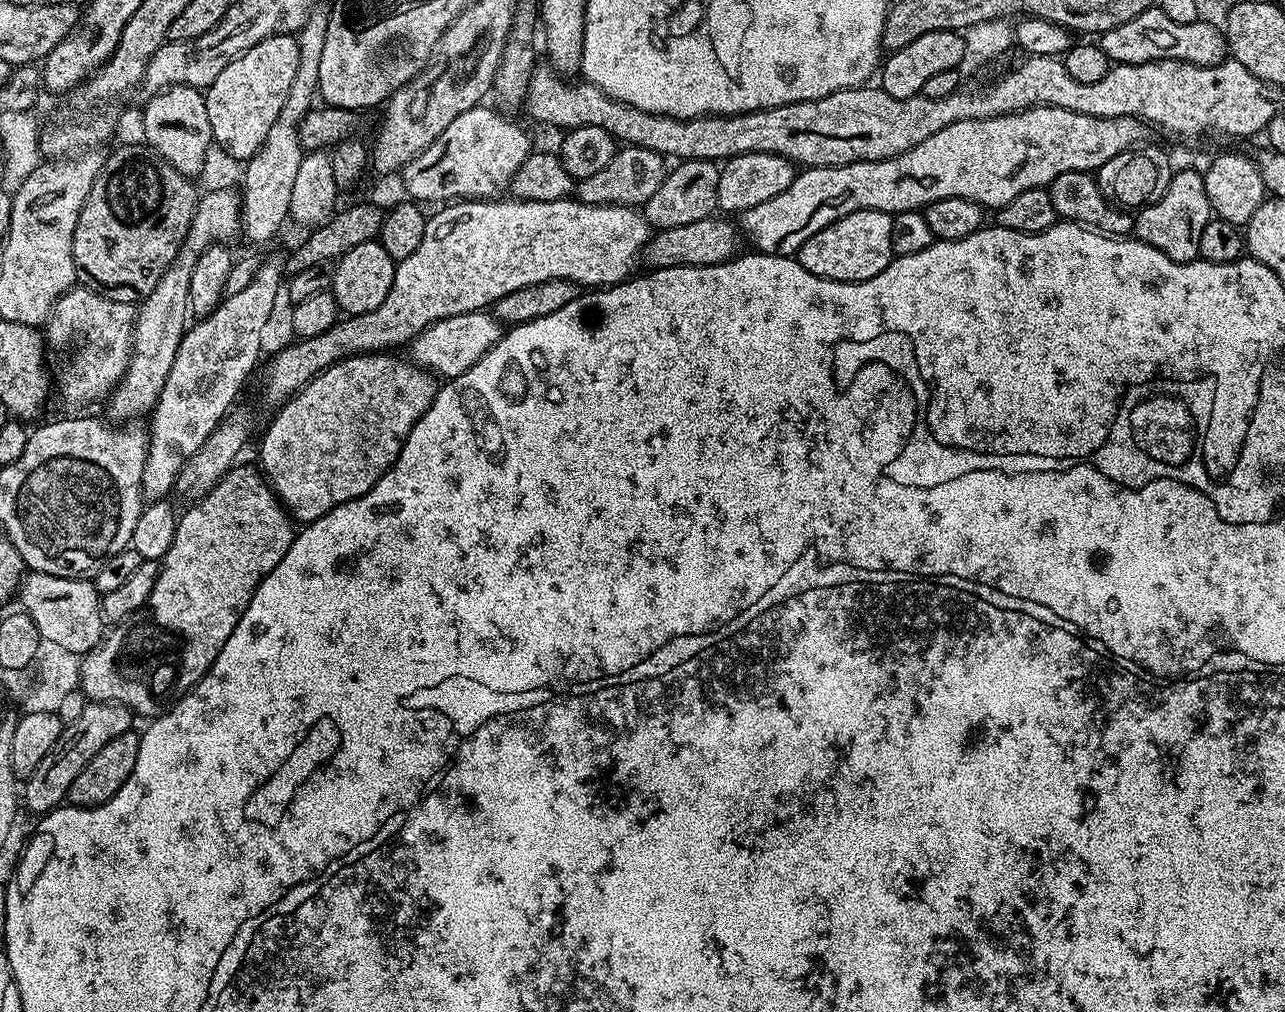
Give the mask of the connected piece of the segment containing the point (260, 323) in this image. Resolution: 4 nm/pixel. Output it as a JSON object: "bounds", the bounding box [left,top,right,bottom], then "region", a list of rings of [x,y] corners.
{"bounds":[142,255,286,501],"region":[[[282,255],[265,259],[260,265],[258,274],[246,290],[241,290],[233,296],[225,296],[220,305],[210,315],[195,321],[196,325],[189,327],[178,346],[178,354],[174,354],[174,366],[170,366],[170,374],[166,374],[166,386],[162,386],[156,406],[150,413],[152,428],[148,432],[148,457],[142,470],[142,490],[145,501],[162,500],[176,487],[176,479],[182,466],[194,453],[200,449],[202,442],[210,438],[225,416],[228,415],[236,395],[244,388],[248,380],[248,372],[256,368],[260,360],[260,347],[264,344],[264,327],[276,308],[276,295],[281,295],[282,285],[286,280],[286,260]]]}

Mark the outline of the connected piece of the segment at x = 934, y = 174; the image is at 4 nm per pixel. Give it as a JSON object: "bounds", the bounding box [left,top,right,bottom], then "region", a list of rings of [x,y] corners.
{"bounds":[738,108,1149,256],"region":[[[1027,108],[1012,112],[1009,116],[988,116],[985,120],[963,120],[930,134],[926,142],[918,142],[908,152],[889,160],[859,160],[853,164],[839,164],[833,168],[804,168],[790,182],[782,194],[774,194],[770,202],[762,202],[750,210],[739,213],[738,227],[753,244],[757,253],[766,256],[791,256],[799,253],[806,238],[814,238],[818,230],[854,214],[858,210],[878,210],[895,214],[923,209],[925,206],[946,198],[966,198],[988,210],[1006,206],[1006,202],[1018,198],[1022,190],[1034,190],[1052,183],[1058,174],[1067,172],[1095,173],[1110,158],[1137,147],[1138,142],[1149,139],[1149,125],[1129,116],[1122,118],[1098,118],[1074,110],[1061,108]]]}

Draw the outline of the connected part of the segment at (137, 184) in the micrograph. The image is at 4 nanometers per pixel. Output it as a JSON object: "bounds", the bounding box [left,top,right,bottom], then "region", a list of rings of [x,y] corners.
{"bounds":[72,143,198,306],"region":[[[147,143],[124,144],[105,155],[104,165],[90,186],[90,194],[78,214],[72,235],[72,257],[76,279],[83,287],[102,294],[114,302],[136,306],[158,286],[158,282],[184,244],[190,222],[196,213],[198,191],[191,179],[182,175],[166,158],[159,156]]]}

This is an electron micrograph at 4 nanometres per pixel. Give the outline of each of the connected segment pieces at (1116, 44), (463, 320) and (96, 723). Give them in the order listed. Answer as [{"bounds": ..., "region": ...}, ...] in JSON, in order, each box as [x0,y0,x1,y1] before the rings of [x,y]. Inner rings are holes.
[{"bounds":[1098,6,1229,66],"region":[[[1159,6],[1147,8],[1138,18],[1130,18],[1130,22],[1122,22],[1114,30],[1103,33],[1098,43],[1103,52],[1108,55],[1109,61],[1116,64],[1141,64],[1142,62],[1154,62],[1155,60],[1181,60],[1187,64],[1198,66],[1214,66],[1220,64],[1229,55],[1228,42],[1224,38],[1223,31],[1212,24],[1207,24],[1207,19],[1201,18],[1194,22],[1170,22],[1166,14],[1162,14]]]},{"bounds":[410,311,506,378],"region":[[[491,311],[467,312],[454,314],[450,318],[442,318],[426,330],[422,330],[410,343],[410,359],[419,368],[427,368],[429,372],[440,378],[461,376],[470,366],[474,366],[489,350],[500,341],[506,328]]]},{"bounds":[23,703,134,814],"region":[[[85,703],[81,716],[75,722],[64,725],[54,750],[50,750],[50,754],[42,758],[38,770],[34,770],[34,774],[23,781],[23,807],[25,804],[35,814],[47,814],[52,809],[61,807],[67,801],[70,782],[82,774],[86,762],[90,762],[90,758],[94,758],[94,754],[98,754],[98,750],[102,750],[110,738],[118,738],[118,734],[129,732],[133,727],[132,720],[134,721],[133,713],[120,704]]]}]

